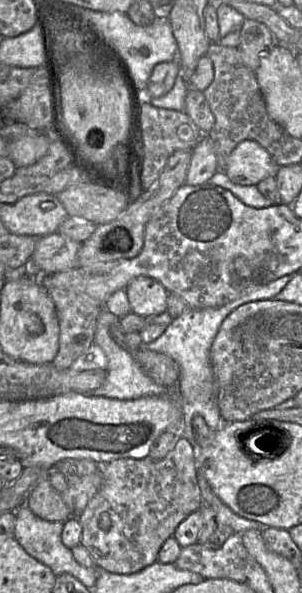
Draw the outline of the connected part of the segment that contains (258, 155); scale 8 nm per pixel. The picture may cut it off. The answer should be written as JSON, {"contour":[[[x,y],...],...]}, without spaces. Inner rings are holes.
{"contour":[[[252,140],[241,141],[229,156],[224,173],[230,181],[237,185],[251,186],[257,185],[267,177],[274,177],[280,166],[278,166],[259,143]]]}

